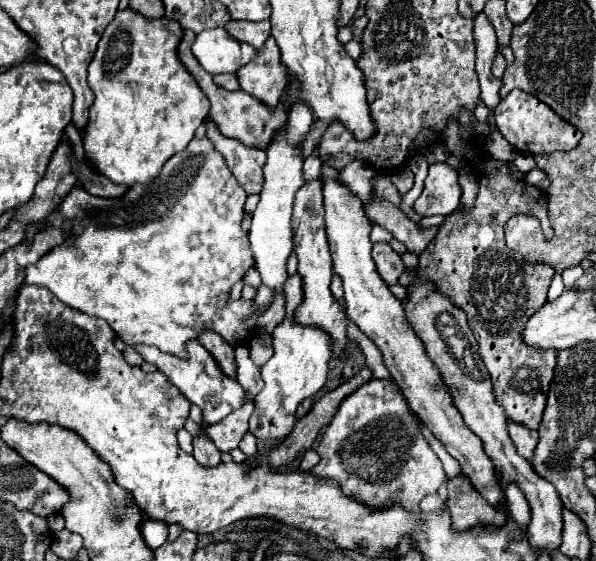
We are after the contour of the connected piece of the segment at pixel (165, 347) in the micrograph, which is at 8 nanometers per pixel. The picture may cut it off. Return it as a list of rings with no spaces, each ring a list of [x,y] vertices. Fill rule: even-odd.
[[[193,138],[183,152],[169,158],[155,180],[135,184],[119,198],[97,198],[83,188],[73,188],[55,214],[47,216],[39,226],[29,226],[27,240],[49,224],[61,226],[63,230],[71,228],[71,236],[35,266],[27,266],[25,284],[45,286],[73,310],[103,318],[127,346],[157,346],[161,352],[187,358],[185,344],[197,340],[203,330],[215,330],[233,348],[247,346],[257,336],[257,330],[245,324],[257,310],[255,302],[245,298],[229,302],[231,286],[255,266],[249,236],[241,230],[245,200],[245,190],[211,140]]]

